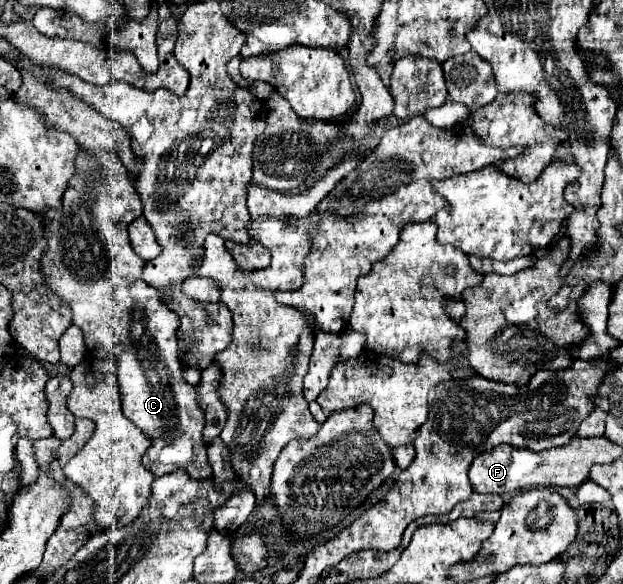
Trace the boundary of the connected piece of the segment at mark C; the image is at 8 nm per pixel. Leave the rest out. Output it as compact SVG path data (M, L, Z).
M81 149L75 165L77 173L63 195L61 211L49 211L45 217L47 251L41 257L41 269L47 277L47 285L69 303L73 311L73 323L83 331L85 345L92 357L116 359L123 413L151 437L151 447L143 455L143 467L155 477L185 469L195 481L211 481L211 465L207 461L207 449L201 437L205 419L195 401L193 385L181 379L181 363L177 357L179 317L161 303L161 293L141 279L145 261L133 251L127 235L127 221L139 217L143 211L141 199L133 189L127 169L117 153L93 155Z

